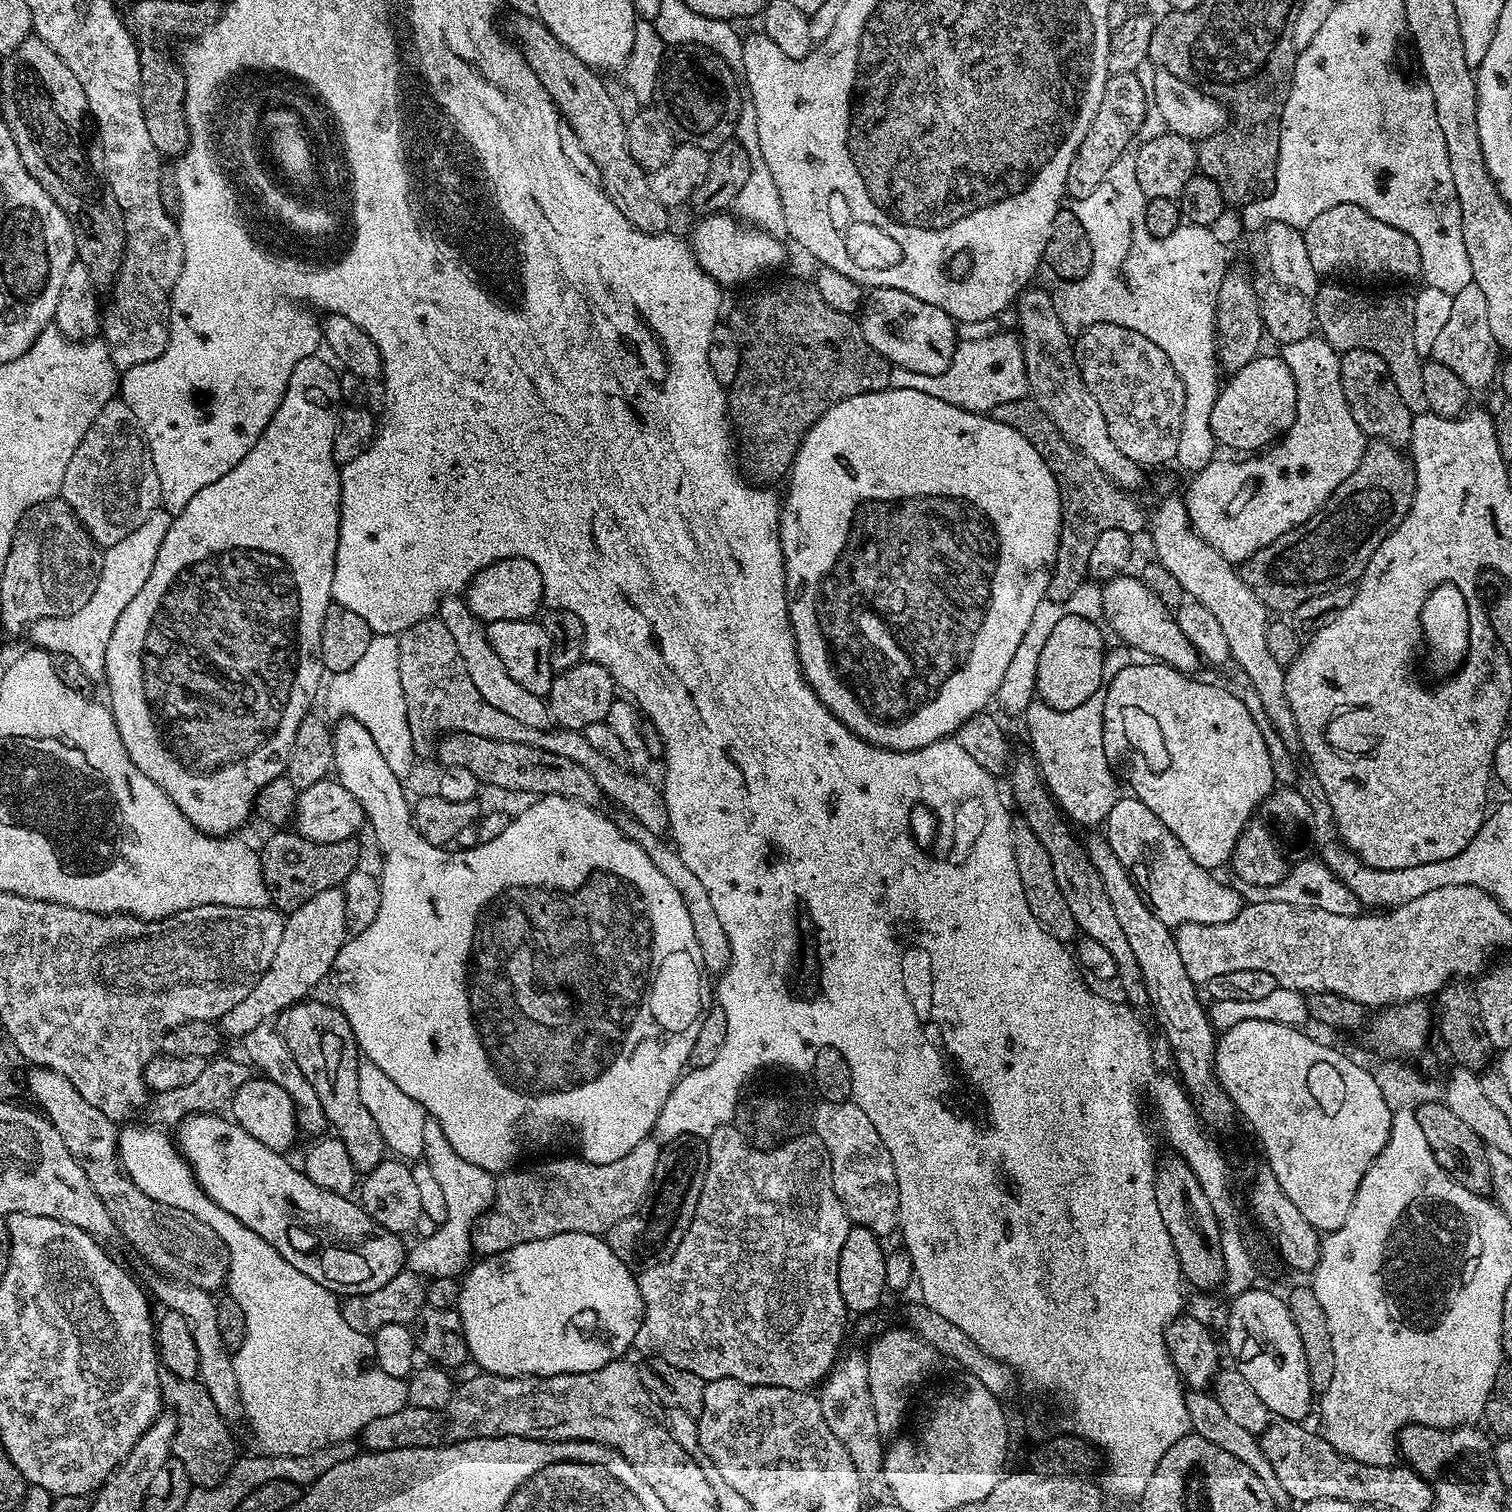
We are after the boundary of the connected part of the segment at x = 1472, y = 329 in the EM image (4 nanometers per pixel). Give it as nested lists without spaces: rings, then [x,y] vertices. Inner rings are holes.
[[[1476,284],[1462,286],[1455,292],[1450,306],[1450,318],[1446,318],[1446,326],[1438,333],[1432,347],[1431,359],[1442,366],[1450,366],[1458,378],[1469,390],[1484,388],[1495,381],[1498,376],[1496,363],[1502,357],[1502,349],[1494,342],[1494,334],[1490,330],[1490,310],[1486,306],[1486,297]]]

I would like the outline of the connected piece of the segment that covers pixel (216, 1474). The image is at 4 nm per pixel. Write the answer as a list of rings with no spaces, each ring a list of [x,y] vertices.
[[[165,1371],[160,1374],[160,1395],[163,1403],[176,1417],[172,1456],[182,1462],[182,1466],[186,1466],[186,1474],[192,1477],[193,1485],[212,1488],[215,1484],[221,1484],[237,1460],[238,1451],[236,1452],[236,1444],[228,1433],[229,1423],[218,1414],[214,1398],[210,1398],[199,1379],[183,1380],[178,1378],[178,1374]]]

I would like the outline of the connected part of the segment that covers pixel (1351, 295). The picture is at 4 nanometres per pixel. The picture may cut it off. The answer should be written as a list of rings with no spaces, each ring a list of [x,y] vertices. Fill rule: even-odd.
[[[1325,283],[1314,297],[1319,335],[1337,350],[1374,349],[1386,362],[1394,378],[1394,386],[1398,386],[1398,394],[1402,394],[1402,402],[1406,402],[1412,413],[1423,413],[1428,407],[1426,390],[1422,390],[1424,364],[1422,357],[1414,350],[1414,310],[1411,299],[1407,295],[1371,296],[1368,292],[1351,292],[1336,284],[1339,283]]]

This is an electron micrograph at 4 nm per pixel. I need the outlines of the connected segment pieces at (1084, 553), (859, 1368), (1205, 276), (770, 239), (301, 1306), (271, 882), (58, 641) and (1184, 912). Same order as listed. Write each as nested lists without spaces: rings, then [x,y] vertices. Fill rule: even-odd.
[[[1031,398],[1002,402],[1002,406],[992,409],[992,419],[1006,426],[1014,426],[1038,454],[1050,466],[1050,474],[1058,482],[1060,491],[1060,545],[1056,551],[1056,561],[1052,567],[1052,577],[1048,583],[1047,599],[1068,601],[1070,594],[1083,584],[1088,576],[1090,550],[1094,550],[1094,542],[1098,542],[1098,534],[1102,530],[1126,530],[1129,534],[1146,528],[1146,512],[1138,501],[1132,497],[1131,491],[1122,489],[1108,479],[1108,475],[1086,454],[1082,454],[1073,444],[1068,444],[1066,438],[1050,422],[1047,414]]]
[[[863,1351],[852,1352],[849,1356],[847,1354],[841,1355],[832,1371],[819,1385],[818,1399],[822,1406],[822,1418],[826,1418],[826,1426],[830,1426],[830,1430],[834,1430],[834,1438],[838,1438],[838,1442],[842,1442],[842,1446],[846,1446],[846,1450],[850,1454],[850,1462],[854,1462],[854,1466],[860,1471],[861,1477],[879,1477],[884,1467],[886,1444],[885,1441],[880,1441],[883,1440],[882,1433],[878,1430],[878,1418],[874,1414],[874,1402],[870,1398],[867,1355]]]
[[[1107,171],[1108,180],[1106,180],[1106,202],[1102,200],[1096,200],[1096,206],[1098,206],[1098,224],[1086,224],[1086,234],[1088,235],[1088,241],[1090,242],[1090,250],[1092,251],[1092,265],[1090,266],[1090,270],[1088,273],[1081,278],[1080,280],[1065,280],[1059,286],[1060,289],[1055,289],[1052,292],[1052,301],[1054,302],[1054,310],[1058,314],[1058,318],[1062,322],[1062,326],[1069,334],[1079,334],[1081,332],[1085,332],[1087,328],[1090,326],[1094,326],[1095,324],[1101,324],[1102,322],[1110,322],[1114,326],[1126,326],[1130,330],[1138,330],[1138,334],[1146,334],[1146,338],[1150,338],[1150,342],[1154,342],[1156,346],[1162,346],[1162,350],[1166,354],[1166,358],[1170,358],[1170,362],[1174,366],[1174,370],[1178,374],[1178,378],[1182,378],[1182,386],[1186,390],[1186,394],[1190,398],[1196,398],[1196,395],[1199,392],[1209,392],[1209,394],[1215,393],[1218,388],[1218,380],[1216,384],[1216,372],[1218,373],[1218,368],[1216,365],[1216,295],[1218,294],[1218,288],[1222,286],[1222,278],[1226,274],[1226,270],[1228,269],[1228,265],[1230,263],[1230,257],[1228,257],[1229,249],[1222,243],[1218,242],[1218,238],[1214,238],[1214,234],[1212,233],[1211,228],[1203,228],[1202,226],[1198,226],[1197,224],[1189,224],[1185,223],[1183,226],[1174,230],[1172,234],[1168,238],[1156,238],[1152,237],[1150,233],[1147,232],[1146,224],[1140,224],[1140,208],[1136,208],[1136,200],[1132,200],[1132,196],[1128,196],[1128,200],[1124,200],[1124,196],[1114,196],[1113,191],[1120,192],[1120,184],[1112,184],[1112,172]]]
[[[708,214],[696,224],[690,247],[696,263],[712,280],[721,286],[740,284],[767,268],[776,268],[784,260],[784,248],[773,233],[763,228],[745,226],[739,219],[728,214]]]
[[[124,1126],[119,1129],[118,1151],[124,1171],[138,1186],[138,1190],[142,1190],[142,1194],[154,1198],[159,1204],[165,1204],[176,1209],[177,1212],[185,1212],[194,1218],[198,1218],[198,1222],[202,1222],[206,1226],[210,1226],[210,1230],[214,1230],[214,1234],[224,1246],[228,1265],[226,1292],[227,1295],[234,1298],[234,1302],[238,1302],[238,1306],[242,1306],[242,1314],[246,1314],[246,1338],[242,1342],[242,1346],[235,1349],[232,1356],[232,1369],[238,1382],[240,1401],[244,1407],[243,1419],[248,1420],[249,1426],[252,1427],[252,1436],[256,1439],[257,1446],[260,1447],[257,1449],[270,1456],[308,1456],[314,1450],[322,1450],[326,1446],[334,1446],[338,1442],[346,1442],[359,1437],[363,1433],[364,1427],[370,1422],[374,1422],[374,1418],[383,1418],[386,1414],[394,1414],[394,1410],[396,1410],[396,1384],[399,1379],[390,1378],[390,1374],[386,1374],[386,1370],[382,1370],[382,1366],[372,1368],[372,1363],[376,1361],[372,1336],[369,1333],[352,1329],[350,1322],[346,1322],[346,1318],[342,1318],[341,1301],[336,1293],[326,1290],[326,1286],[318,1286],[318,1282],[314,1282],[314,1278],[306,1278],[306,1274],[302,1274],[302,1270],[294,1270],[294,1266],[290,1266],[290,1262],[286,1262],[286,1258],[282,1258],[282,1254],[278,1254],[278,1250],[274,1250],[274,1246],[270,1246],[270,1242],[266,1242],[266,1238],[254,1234],[254,1230],[242,1226],[242,1222],[238,1222],[238,1218],[234,1218],[234,1214],[226,1214],[226,1210],[222,1210],[222,1206],[215,1204],[200,1189],[196,1175],[188,1167],[188,1161],[184,1159],[179,1147],[174,1143],[173,1137],[171,1140],[170,1137],[163,1136],[163,1134],[168,1134],[160,1130],[143,1132],[140,1128],[128,1127],[132,1126]]]
[[[276,830],[259,849],[260,865],[266,882],[268,899],[281,913],[287,914],[310,902],[314,894],[343,885],[344,880],[357,871],[360,848],[355,839],[319,844],[308,840],[295,830]]]
[[[152,512],[150,518],[138,526],[138,530],[130,530],[122,542],[114,542],[114,546],[103,549],[104,561],[100,567],[98,586],[94,586],[90,602],[69,616],[42,618],[37,624],[31,625],[31,643],[45,652],[70,654],[79,661],[92,682],[99,681],[104,675],[106,646],[110,646],[110,634],[114,634],[114,622],[118,622],[122,610],[130,606],[130,598],[134,598],[134,594],[142,590],[146,578],[150,578],[150,570],[154,570],[154,558],[158,558],[158,546],[162,546],[172,525],[172,518],[171,512]]]
[[[1117,799],[1106,821],[1106,835],[1110,850],[1118,859],[1138,874],[1138,887],[1151,909],[1162,923],[1179,926],[1190,922],[1217,924],[1230,922],[1240,913],[1240,896],[1228,884],[1215,880],[1209,869],[1198,866],[1186,854],[1186,846],[1166,830],[1166,826],[1141,800]],[[1140,872],[1140,876],[1139,876]]]

